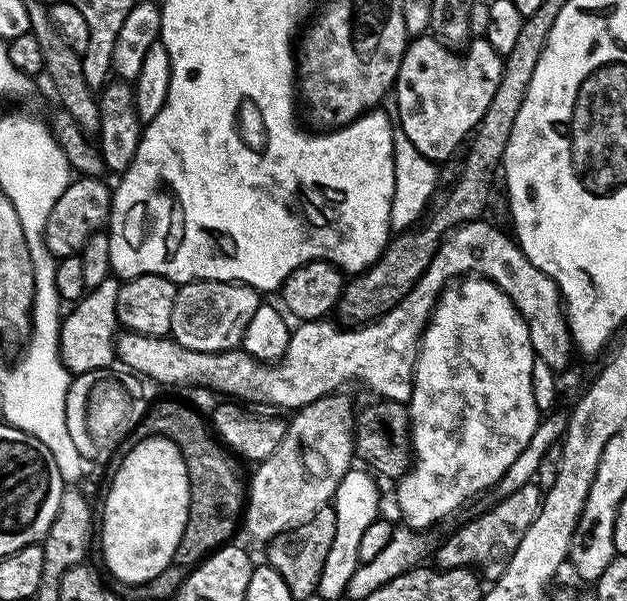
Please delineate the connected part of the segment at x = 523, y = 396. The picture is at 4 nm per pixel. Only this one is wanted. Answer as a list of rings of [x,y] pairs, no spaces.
[[[467,275],[442,292],[418,342],[414,390],[408,402],[412,464],[397,485],[398,509],[409,528],[427,531],[440,524],[477,493],[493,490],[508,467],[516,463],[540,420],[532,395],[535,360],[528,327],[500,287],[485,277]]]

